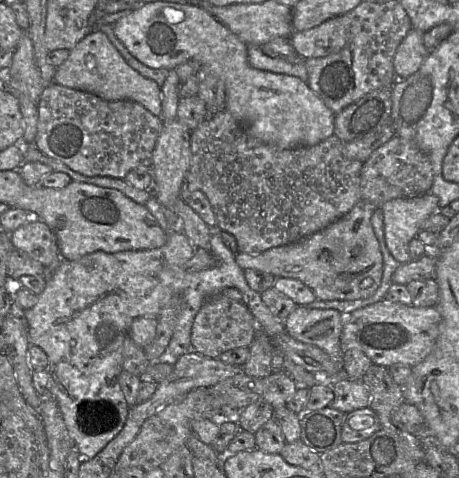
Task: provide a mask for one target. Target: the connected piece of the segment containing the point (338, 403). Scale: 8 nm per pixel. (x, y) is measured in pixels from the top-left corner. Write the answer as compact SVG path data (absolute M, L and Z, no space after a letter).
M348 377L335 378L332 383L333 400L329 407L344 413L369 407L371 395L368 388L359 380Z

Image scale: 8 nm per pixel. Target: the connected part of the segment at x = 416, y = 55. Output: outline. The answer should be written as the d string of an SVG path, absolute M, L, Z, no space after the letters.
M412 29L396 50L393 63L398 79L406 79L416 73L431 49L423 43L425 32Z

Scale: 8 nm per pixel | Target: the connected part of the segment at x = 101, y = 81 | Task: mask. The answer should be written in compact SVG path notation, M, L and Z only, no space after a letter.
M101 31L87 34L76 44L66 61L56 68L54 83L92 93L106 101L131 100L157 117L162 114L160 86L130 67Z

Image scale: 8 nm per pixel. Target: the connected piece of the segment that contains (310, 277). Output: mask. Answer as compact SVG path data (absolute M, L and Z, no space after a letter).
M360 200L350 212L326 228L297 242L270 248L259 254L237 252L236 263L243 269L254 269L278 277L298 279L307 285L320 300L357 300L372 296L378 289L383 274L383 256L375 236L371 217L376 206Z

